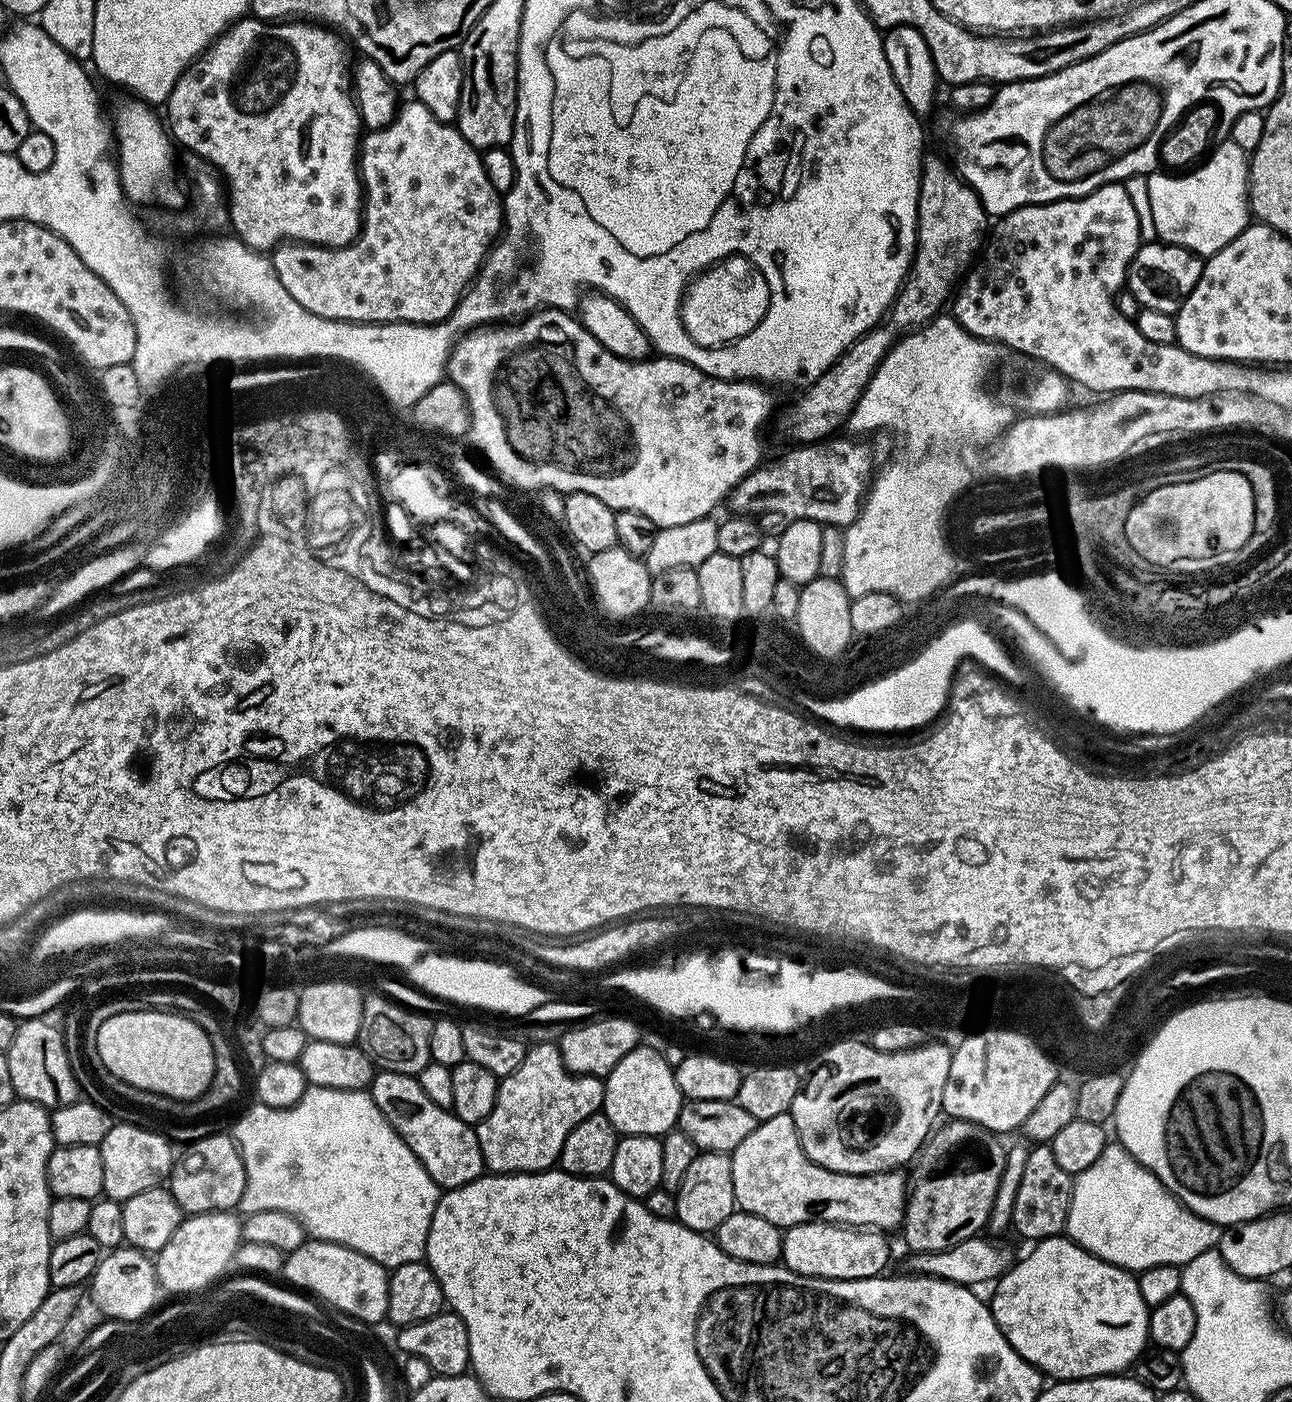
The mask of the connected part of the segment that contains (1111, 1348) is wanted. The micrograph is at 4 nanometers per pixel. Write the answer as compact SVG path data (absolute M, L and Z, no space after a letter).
M1064 1234L1035 1241L1029 1248L1032 1249L1021 1260L1019 1257L1012 1267L999 1280L995 1281L994 1289L996 1288L996 1293L993 1294L992 1300L990 1299L992 1316L996 1319L996 1325L1002 1330L1002 1334L1008 1339L1013 1350L1023 1360L1034 1365L1045 1377L1052 1376L1048 1378L1056 1382L1062 1380L1086 1380L1094 1376L1115 1376L1127 1373L1135 1365L1136 1361L1140 1359L1146 1345L1149 1343L1148 1313L1150 1309L1146 1306L1146 1302L1142 1302L1142 1294L1138 1294L1136 1276L1129 1272L1127 1268L1119 1268L1094 1254L1090 1254L1080 1244L1076 1244Z

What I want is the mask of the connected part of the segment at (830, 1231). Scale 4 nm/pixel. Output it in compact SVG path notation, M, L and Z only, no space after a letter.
M810 1220L784 1232L780 1251L783 1267L800 1276L817 1276L827 1280L865 1280L881 1275L888 1264L888 1240L883 1231L861 1230L843 1224L826 1224Z

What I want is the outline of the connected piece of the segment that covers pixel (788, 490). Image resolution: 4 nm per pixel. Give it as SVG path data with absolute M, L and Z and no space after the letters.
M829 438L792 446L785 456L769 464L768 461L761 463L730 493L731 511L753 518L760 518L763 512L773 512L776 516L784 516L785 521L813 520L821 526L853 524L874 475L872 452L856 441L859 439L840 439Z

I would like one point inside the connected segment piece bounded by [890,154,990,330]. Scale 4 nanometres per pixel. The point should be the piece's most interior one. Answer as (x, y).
(951, 224)

